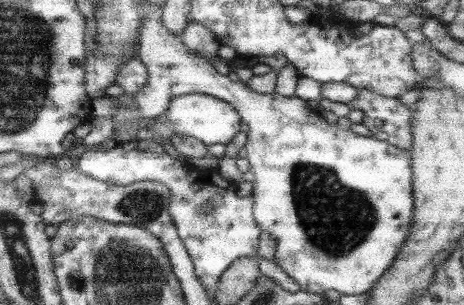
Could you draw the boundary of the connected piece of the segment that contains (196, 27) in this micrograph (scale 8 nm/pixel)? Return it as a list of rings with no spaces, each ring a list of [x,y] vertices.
[[[188,21],[187,25],[183,27],[183,31],[179,35],[183,47],[189,51],[189,53],[195,53],[203,59],[207,59],[217,73],[225,75],[227,71],[230,71],[230,67],[227,67],[227,63],[224,59],[217,56],[218,43],[213,37],[213,33],[199,25],[199,23],[191,23]]]

